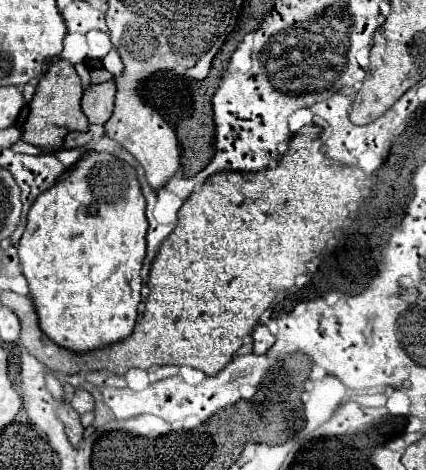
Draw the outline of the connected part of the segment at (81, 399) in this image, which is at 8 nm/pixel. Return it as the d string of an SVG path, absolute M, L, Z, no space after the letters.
M78 388L78 390L76 390L76 394L74 394L74 396L72 396L72 400L70 400L70 406L72 406L78 414L92 412L92 410L94 410L94 398L92 398L92 394L90 394L90 392L86 392L86 390Z

